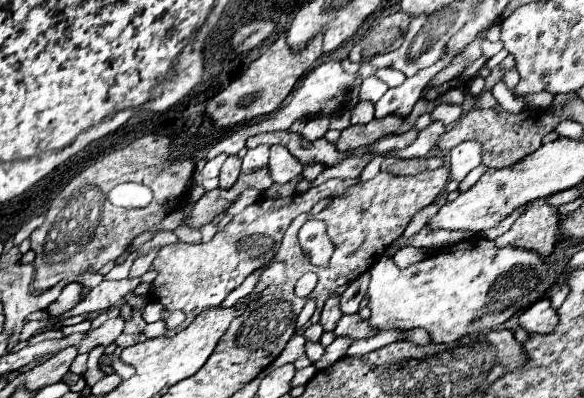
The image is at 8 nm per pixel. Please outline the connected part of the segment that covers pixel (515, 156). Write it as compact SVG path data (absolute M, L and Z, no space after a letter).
M472 106L470 112L462 114L450 130L440 138L438 148L442 152L452 150L464 140L478 140L482 144L482 164L486 168L508 168L532 154L542 146L542 138L552 132L562 120L568 120L568 116L554 116L548 110L522 110L520 114L512 114L506 110L496 112L496 108L476 108Z

